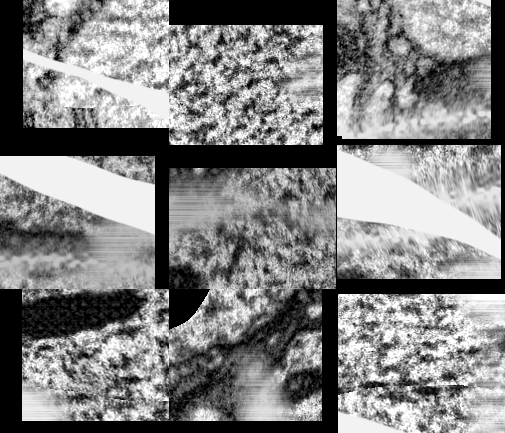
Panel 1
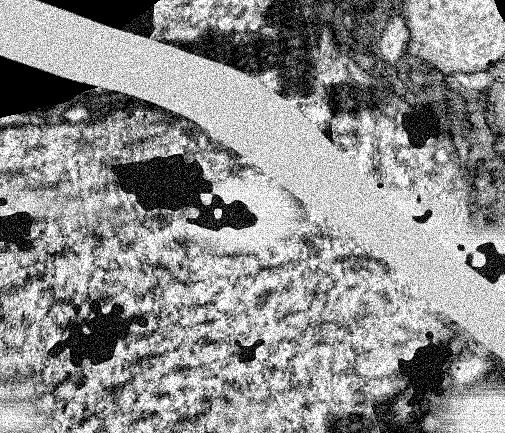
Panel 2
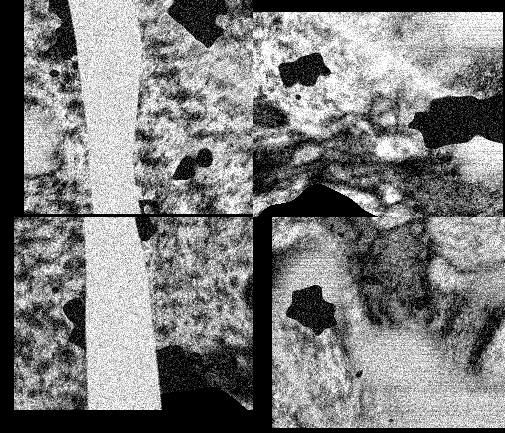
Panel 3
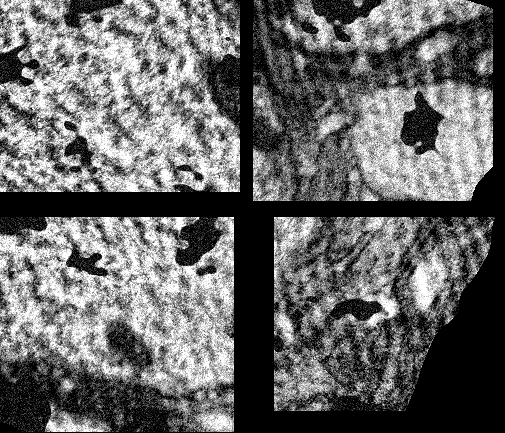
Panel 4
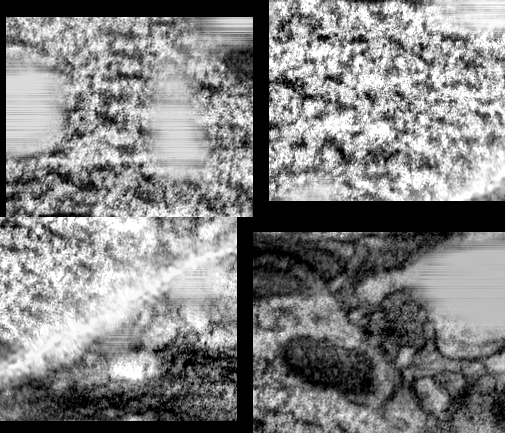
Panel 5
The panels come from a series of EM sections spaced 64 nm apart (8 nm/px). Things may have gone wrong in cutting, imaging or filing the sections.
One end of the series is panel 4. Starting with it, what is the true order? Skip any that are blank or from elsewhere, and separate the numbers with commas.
4, 2, 3, 5, 1

